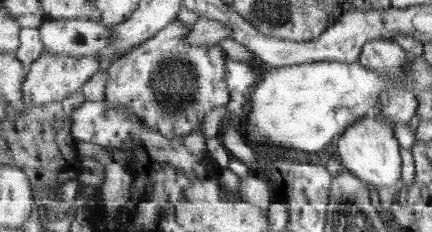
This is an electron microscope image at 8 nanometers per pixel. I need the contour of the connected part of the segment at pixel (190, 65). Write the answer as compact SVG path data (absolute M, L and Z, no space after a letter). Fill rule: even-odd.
M175 20L152 39L113 61L108 69L109 83L105 89L107 92L105 101L109 102L109 106L115 106L117 110L123 108L129 110L149 129L154 129L169 139L197 131L203 125L203 119L209 111L213 111L215 107L227 106L232 93L227 85L227 71L225 71L228 54L220 45L199 47L189 45L189 42L185 41L189 32L190 27L185 27L181 21Z

